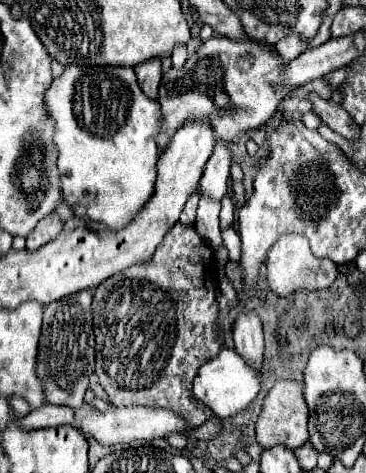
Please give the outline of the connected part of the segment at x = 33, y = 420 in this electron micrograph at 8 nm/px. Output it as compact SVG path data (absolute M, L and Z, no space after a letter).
M41 405L39 409L31 411L19 421L19 427L33 431L33 429L47 429L47 427L57 427L57 425L71 425L75 419L73 409L69 407L51 407L51 405Z

